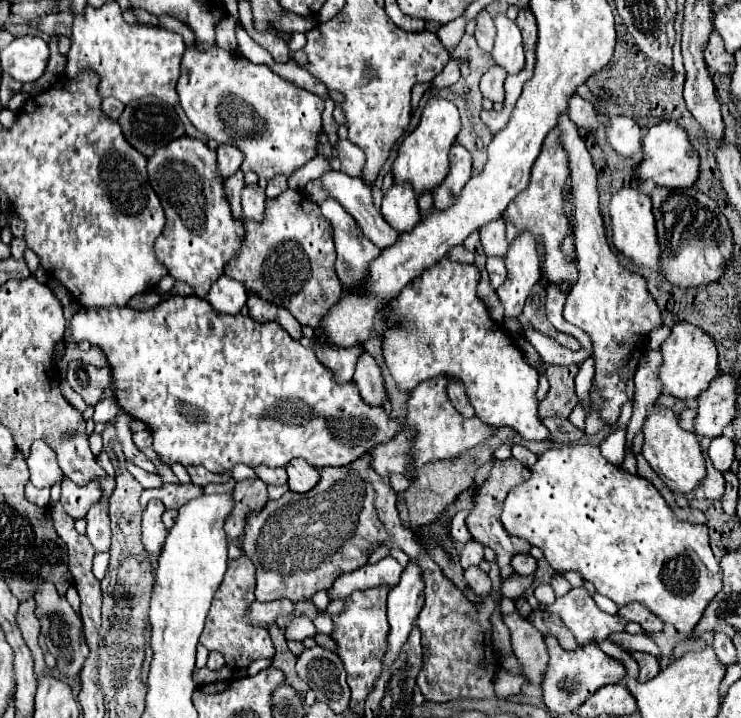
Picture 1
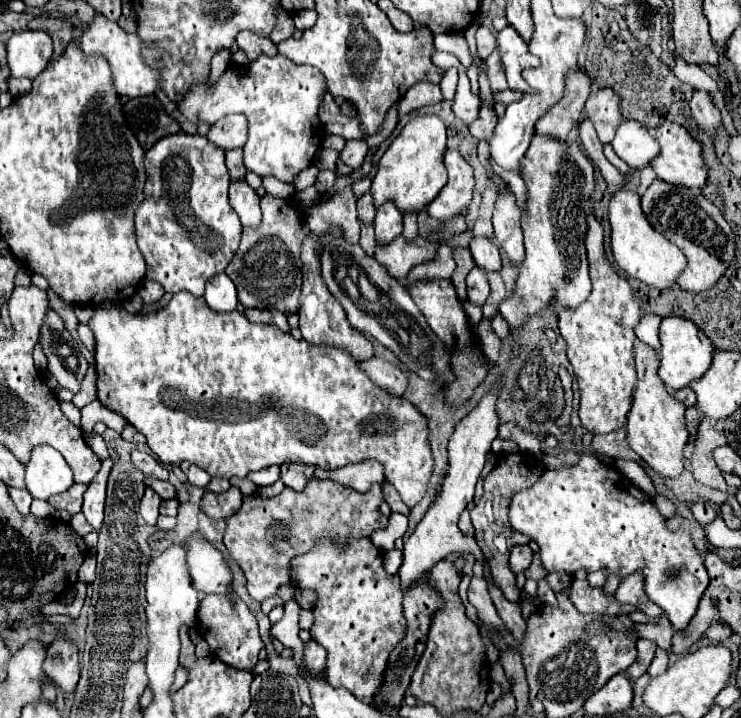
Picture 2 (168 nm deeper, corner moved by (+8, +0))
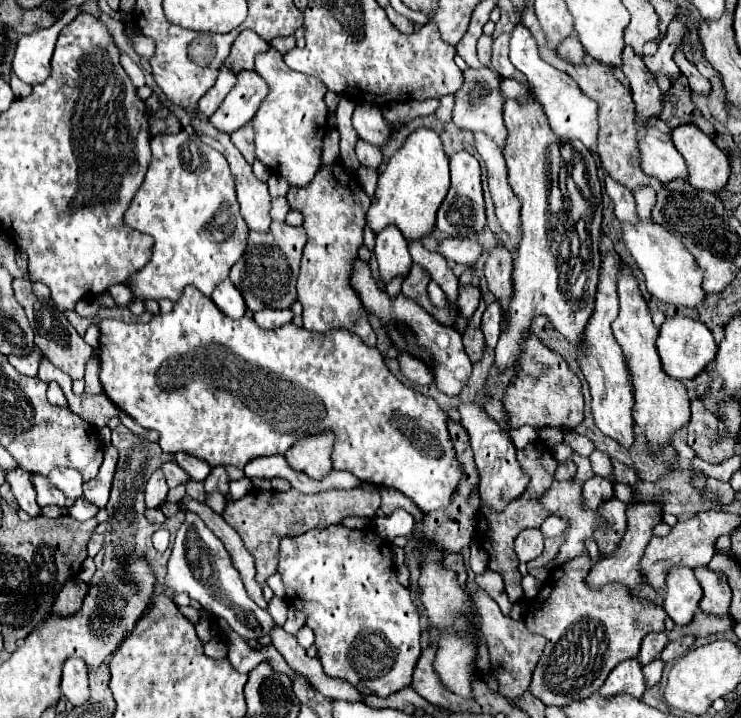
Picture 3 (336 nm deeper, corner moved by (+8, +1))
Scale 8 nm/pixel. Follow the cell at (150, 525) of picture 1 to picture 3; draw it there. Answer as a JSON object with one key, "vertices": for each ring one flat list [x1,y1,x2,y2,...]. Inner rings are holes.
{"vertices":[[156,470,146,484,146,508,158,508,160,504,164,504,166,494,168,494,168,486,162,476,162,470]]}

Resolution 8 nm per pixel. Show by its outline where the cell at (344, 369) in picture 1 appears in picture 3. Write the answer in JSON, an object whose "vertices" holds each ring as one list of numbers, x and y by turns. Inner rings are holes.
{"vertices":[[340,162,320,168,308,186,290,188,286,198,290,202,290,208,300,210,304,214,302,226,308,234,298,278,298,302,304,308,304,328,310,332,328,332,344,328,348,332,358,334,362,342,370,348,376,348,376,334,368,324,368,316,360,304,360,298,350,288,352,258,362,246,362,228,366,224,370,198,364,194,356,176,346,174,342,170]]}

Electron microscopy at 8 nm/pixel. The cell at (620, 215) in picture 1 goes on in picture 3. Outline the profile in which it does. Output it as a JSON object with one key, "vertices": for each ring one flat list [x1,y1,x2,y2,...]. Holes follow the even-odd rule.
{"vertices":[[638,218,636,224,622,222,622,240,632,254,634,262,644,274,646,280,646,290,656,296,662,302,672,302,676,306,696,306,704,300,704,290,702,290,702,268,696,264,694,256,684,248,684,244,664,230,662,226,656,226,652,220]]}

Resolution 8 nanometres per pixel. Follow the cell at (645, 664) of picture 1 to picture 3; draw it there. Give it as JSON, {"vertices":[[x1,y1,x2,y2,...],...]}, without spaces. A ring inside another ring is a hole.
{"vertices":[[652,632,644,638,642,642,642,648,640,648,640,654,638,654,638,662,642,666,646,666,648,662,652,662,654,658,660,656,660,652,664,650,664,646,668,644,666,640,666,632]]}

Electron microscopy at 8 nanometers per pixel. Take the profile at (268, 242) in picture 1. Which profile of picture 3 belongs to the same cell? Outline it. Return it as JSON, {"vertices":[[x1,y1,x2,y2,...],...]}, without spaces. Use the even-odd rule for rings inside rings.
{"vertices":[[274,220,268,232,250,232,246,252,230,270,230,280,244,296,248,310,258,312,262,308,290,308,296,302,296,280,300,274,304,244,304,228,290,226,286,222]]}

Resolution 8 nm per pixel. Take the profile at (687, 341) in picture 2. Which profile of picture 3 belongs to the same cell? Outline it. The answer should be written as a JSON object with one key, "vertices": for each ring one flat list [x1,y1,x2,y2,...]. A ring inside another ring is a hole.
{"vertices":[[672,316,666,318,666,322,662,324,660,332,658,332,658,354,662,360,662,368,668,376,672,376,674,380,688,380,688,378,696,378,716,356,716,342,712,332,706,328,706,324,692,320,688,316]]}

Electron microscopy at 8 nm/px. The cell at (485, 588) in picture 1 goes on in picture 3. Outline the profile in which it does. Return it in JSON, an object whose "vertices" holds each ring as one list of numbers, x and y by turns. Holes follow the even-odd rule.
{"vertices":[[478,588,474,592,474,606,480,616,480,630,486,638,490,660,492,660,492,674,496,676,500,684,500,694,506,698,518,698,524,694,524,690,530,686,532,672,536,668,536,662,544,650,544,638,538,634,530,634,524,626,524,622,512,620,510,616,504,616,496,602,486,594,486,590]]}

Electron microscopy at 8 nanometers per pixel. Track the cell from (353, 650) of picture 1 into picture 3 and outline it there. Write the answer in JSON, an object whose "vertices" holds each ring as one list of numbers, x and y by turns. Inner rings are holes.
{"vertices":[[326,526,326,528,318,528,318,530,310,530,306,534,300,534,300,536,294,536,294,538,284,538,282,544,280,544,280,562,278,562,278,572,282,576,282,582,286,586,286,602,292,604,294,608,302,610,306,614,306,624,314,630,314,636,316,636,316,648,318,648,318,660,322,662,322,668,328,676,332,678,344,678,348,682,352,682,356,688,360,688,364,694,376,694,380,698,386,698,406,686,410,686,412,682,412,672,414,672,414,666,418,662,418,656,420,656,420,634,422,634,422,628,420,628,420,614,414,606,414,600,412,600,412,594,410,590,406,590,398,578,396,578,396,570,394,570,394,564,392,564,392,544,382,540,374,530,350,530,346,526]]}

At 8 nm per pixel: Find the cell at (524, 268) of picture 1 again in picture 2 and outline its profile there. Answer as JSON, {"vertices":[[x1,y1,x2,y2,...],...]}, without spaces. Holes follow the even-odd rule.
{"vertices":[[506,185,496,199,494,215,492,215,494,235,498,243,506,249,508,257,516,263,524,259,524,237,520,227,520,209,516,205,516,197,512,189]]}

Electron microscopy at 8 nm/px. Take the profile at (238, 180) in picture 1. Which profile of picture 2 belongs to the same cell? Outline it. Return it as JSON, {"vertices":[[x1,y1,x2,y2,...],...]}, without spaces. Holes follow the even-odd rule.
{"vertices":[[242,149,226,151,226,165,230,169,232,179,244,179,246,167,244,167,244,161,242,161]]}

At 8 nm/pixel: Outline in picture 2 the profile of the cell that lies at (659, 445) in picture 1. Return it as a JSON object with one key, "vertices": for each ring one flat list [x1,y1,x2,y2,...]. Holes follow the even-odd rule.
{"vertices":[[634,341,634,361,638,381,634,387,634,405,628,415,628,445,662,477,678,477,684,471,684,447,688,443,686,429,686,407,674,399,662,379,658,379,658,353,642,343]]}

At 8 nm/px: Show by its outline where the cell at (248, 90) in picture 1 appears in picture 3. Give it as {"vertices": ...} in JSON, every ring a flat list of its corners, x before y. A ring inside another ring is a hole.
{"vertices":[[270,48,268,52,260,52,256,54,256,72,264,78,264,82,268,84,268,96,264,98,264,102,260,104,260,110,256,112,256,116,252,118,252,126,254,126,254,146,256,146,256,158,270,168,274,174,284,176,292,186,306,186,314,174,320,170,320,154,322,154,322,138,328,132,328,108,324,104,324,94,326,94,326,86,324,82,320,82,320,78,316,76,308,76,308,74,300,74,290,70,284,60,282,54,274,48]]}

